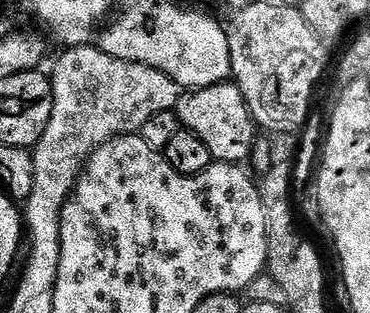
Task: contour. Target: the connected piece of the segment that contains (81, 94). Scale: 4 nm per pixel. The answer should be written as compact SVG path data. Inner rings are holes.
M68 46L49 78L53 85L53 117L41 137L43 167L82 164L101 143L116 135L142 132L155 114L174 112L181 88L149 65L119 60L96 46Z

